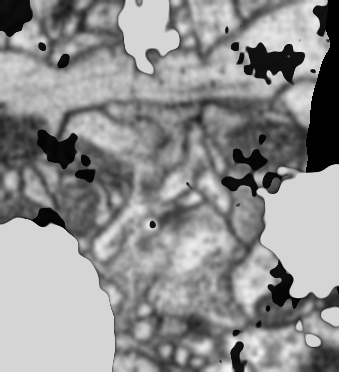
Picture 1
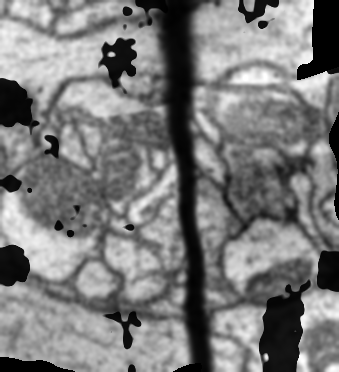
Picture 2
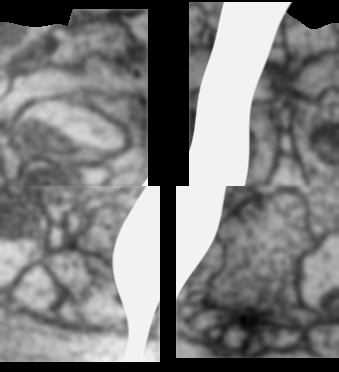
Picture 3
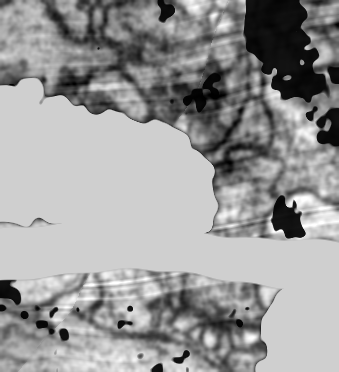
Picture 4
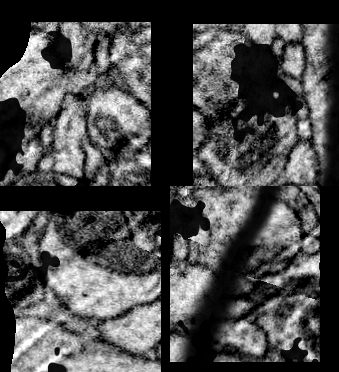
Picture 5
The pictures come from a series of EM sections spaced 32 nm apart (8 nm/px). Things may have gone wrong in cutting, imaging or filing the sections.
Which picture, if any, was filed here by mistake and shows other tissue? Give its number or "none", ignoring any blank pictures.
none

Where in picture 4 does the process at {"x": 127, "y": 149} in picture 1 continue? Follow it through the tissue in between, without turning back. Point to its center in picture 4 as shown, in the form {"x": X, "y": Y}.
{"x": 113, "y": 102}

